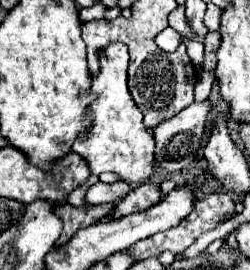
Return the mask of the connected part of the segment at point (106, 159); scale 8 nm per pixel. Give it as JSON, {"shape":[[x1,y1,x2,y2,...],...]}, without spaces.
{"shape":[[109,43,99,51,99,73,93,77,93,91,99,93,99,97,91,105,95,119,87,139,77,141,73,145,73,151,87,161,89,171,93,175,113,171,119,175,119,179,127,183,141,183,155,173,153,169,155,141,153,135,143,127,143,115,129,97,127,63,129,53,123,43]]}

